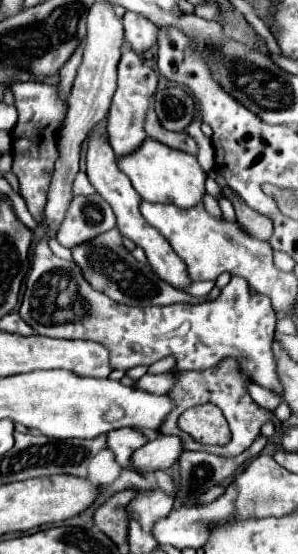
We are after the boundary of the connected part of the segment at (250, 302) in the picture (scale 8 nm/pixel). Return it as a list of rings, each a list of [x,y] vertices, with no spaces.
[[[44,237],[36,243],[18,313],[38,335],[102,343],[110,351],[112,369],[152,365],[162,357],[174,355],[180,371],[206,371],[222,359],[232,357],[250,381],[282,395],[276,357],[272,353],[276,313],[270,299],[252,295],[242,277],[232,277],[214,301],[198,305],[176,303],[166,307],[126,307],[92,289],[82,277],[80,267],[74,261],[58,259]]]

